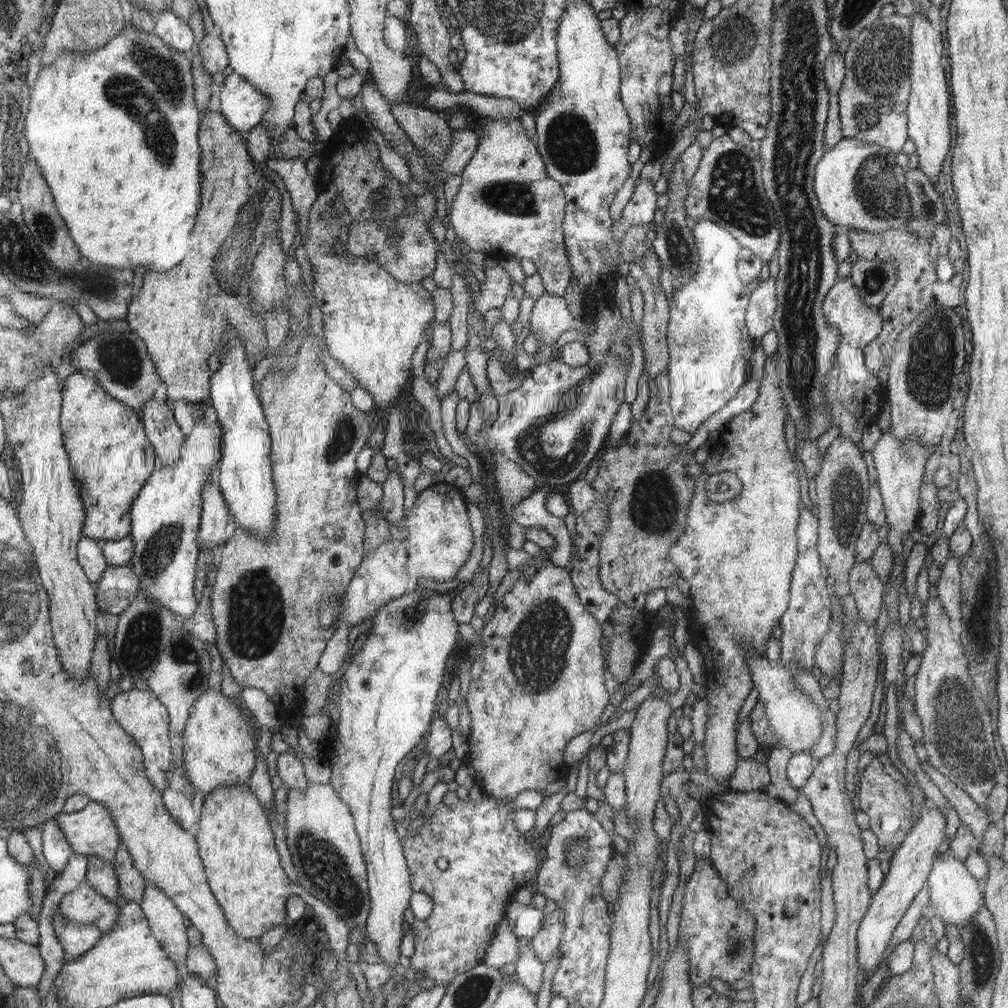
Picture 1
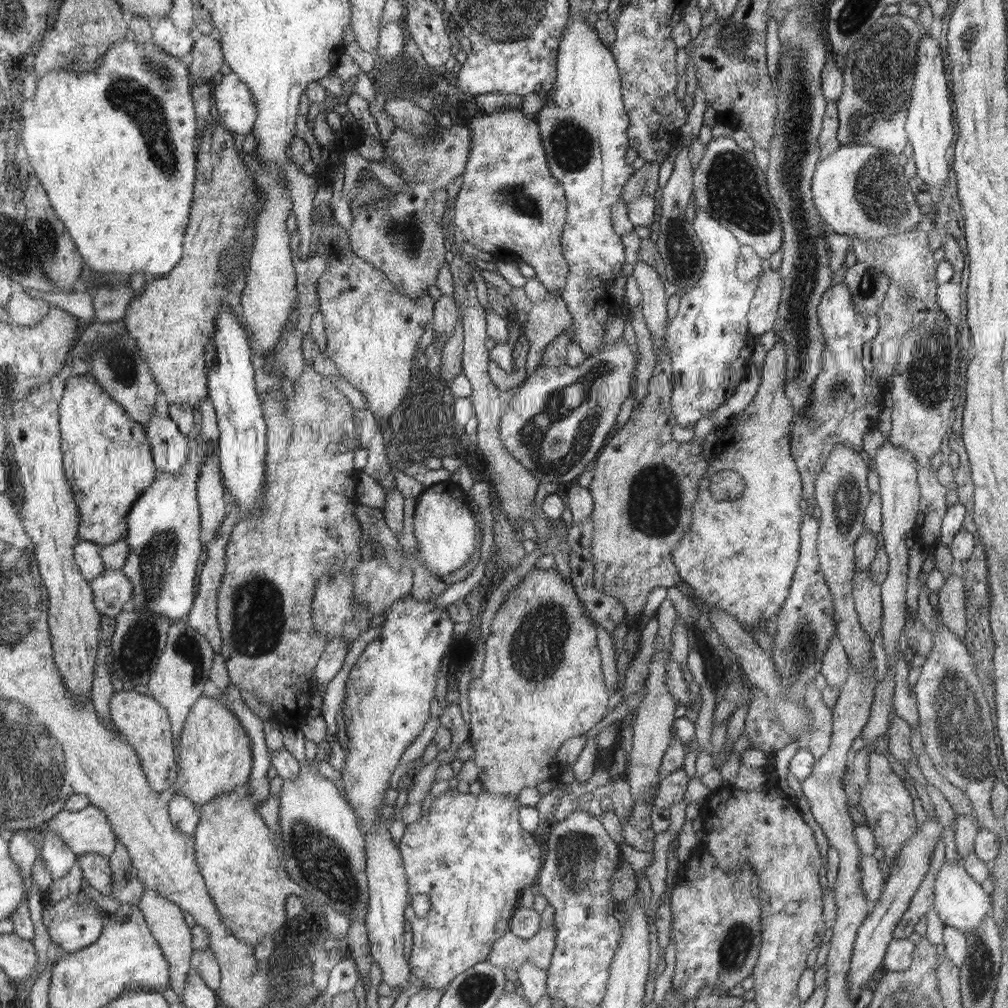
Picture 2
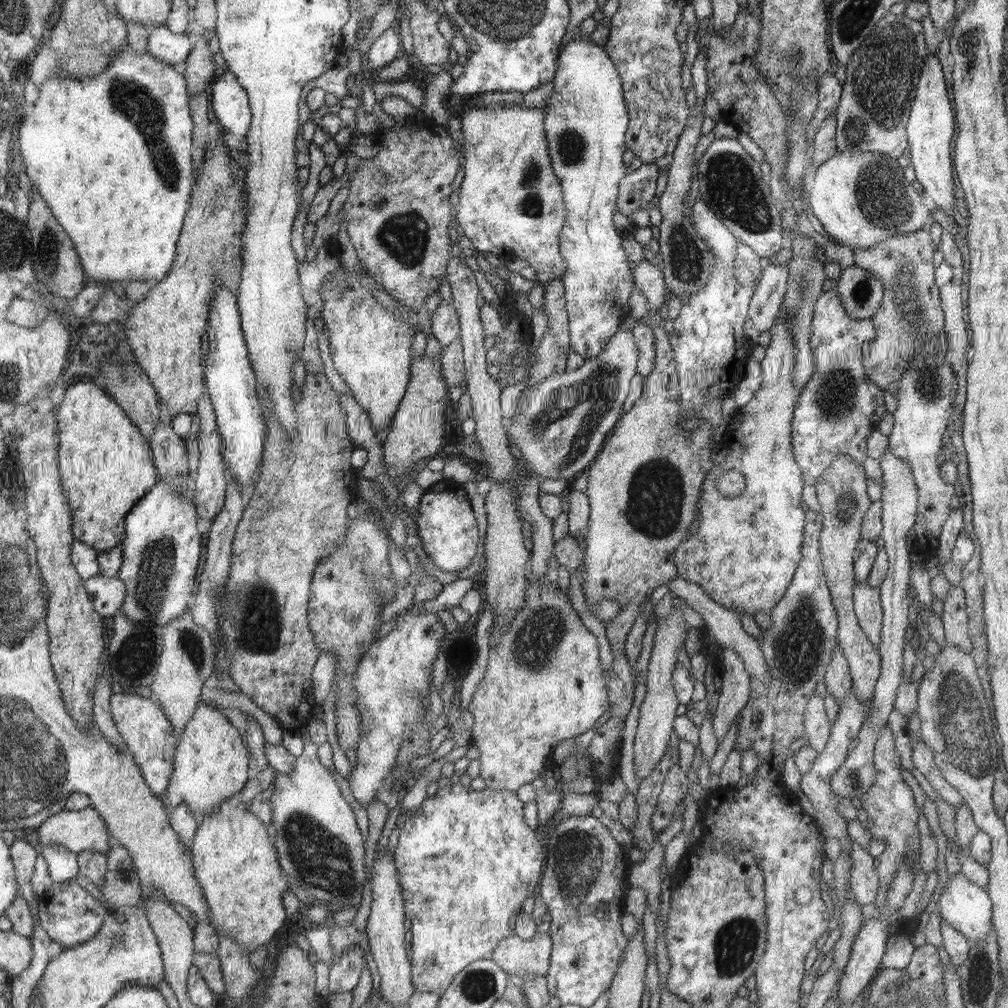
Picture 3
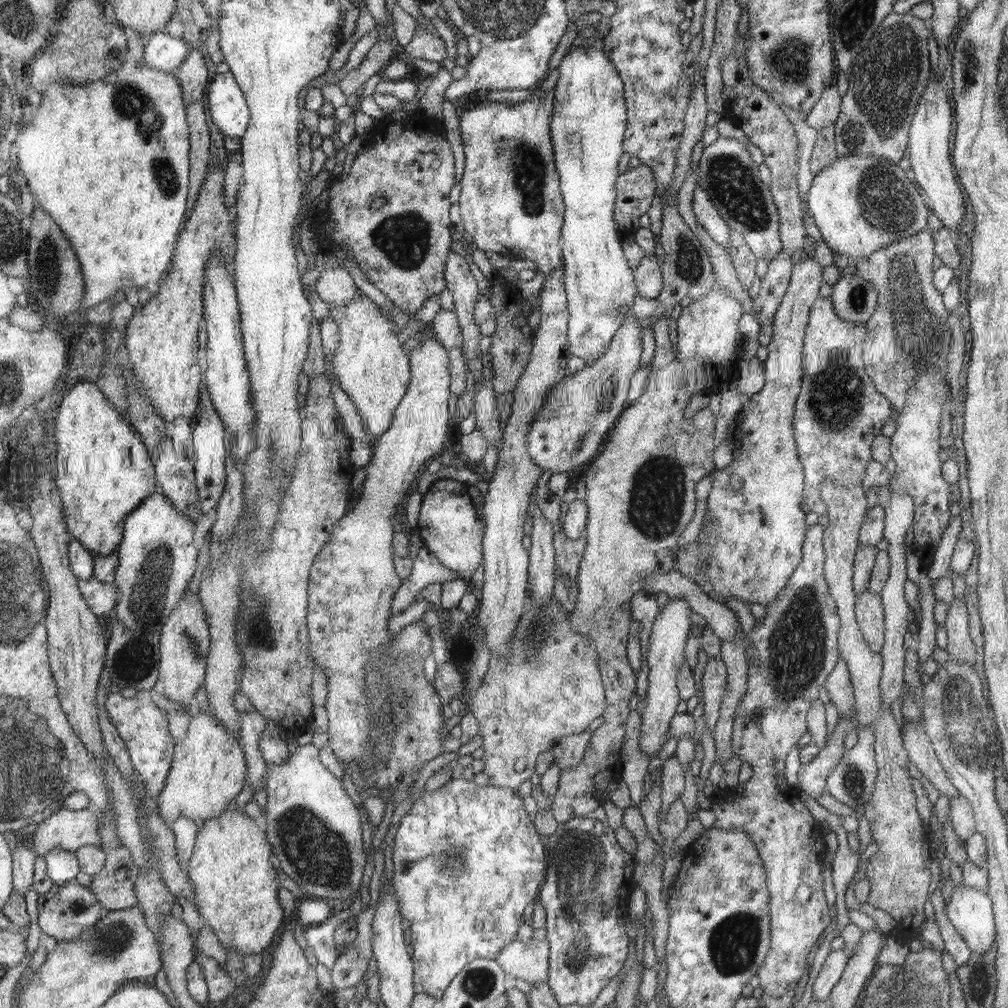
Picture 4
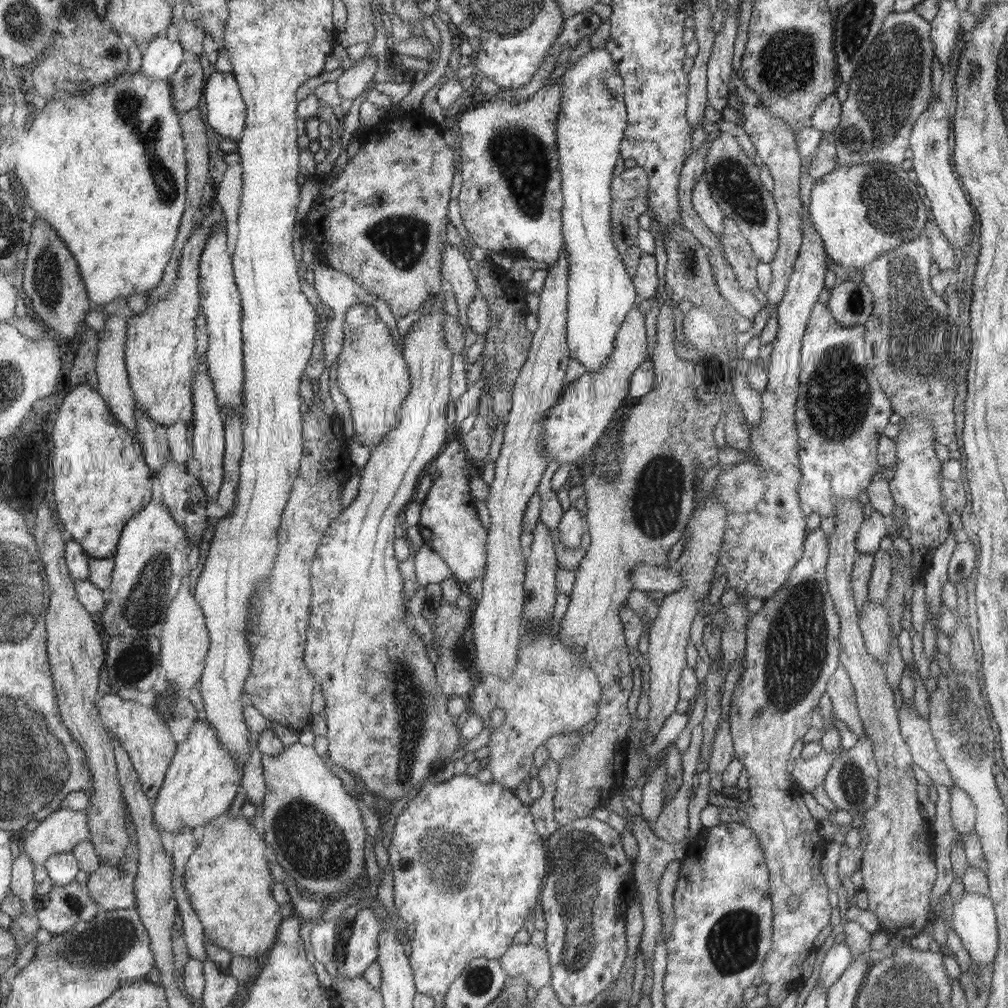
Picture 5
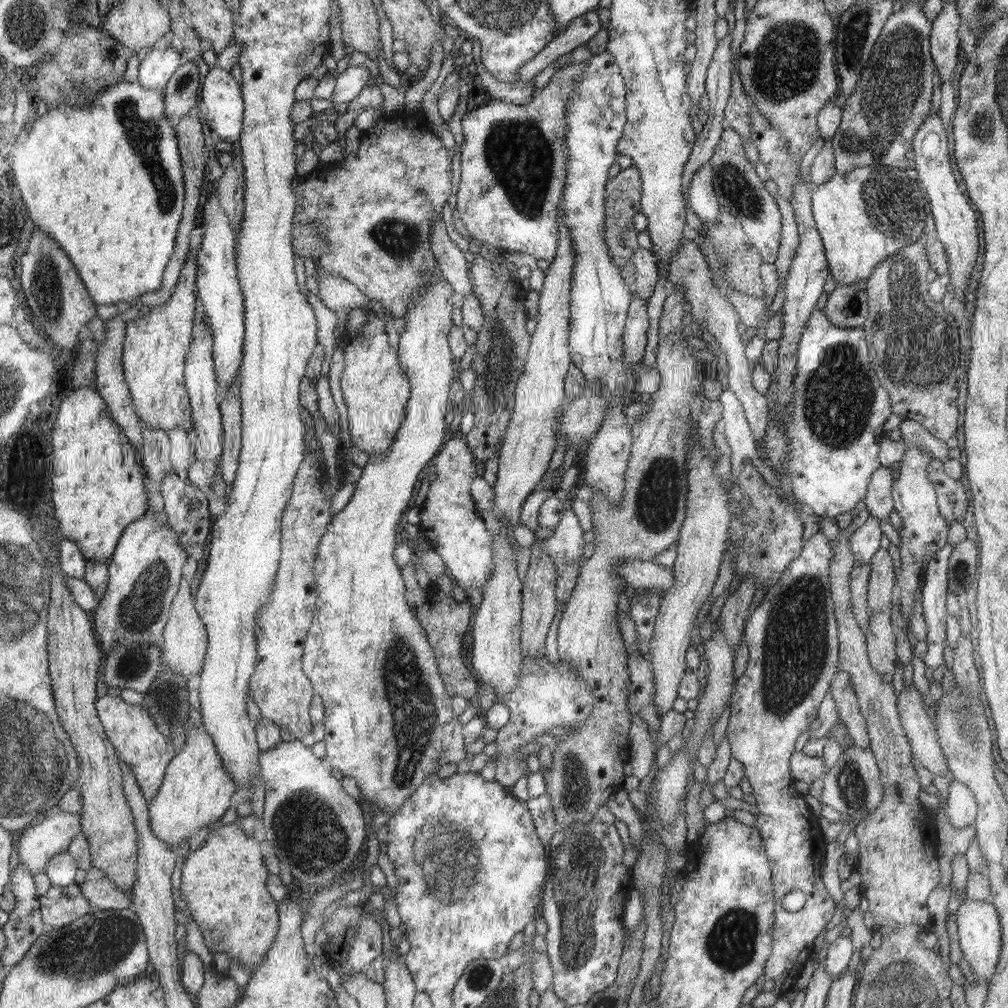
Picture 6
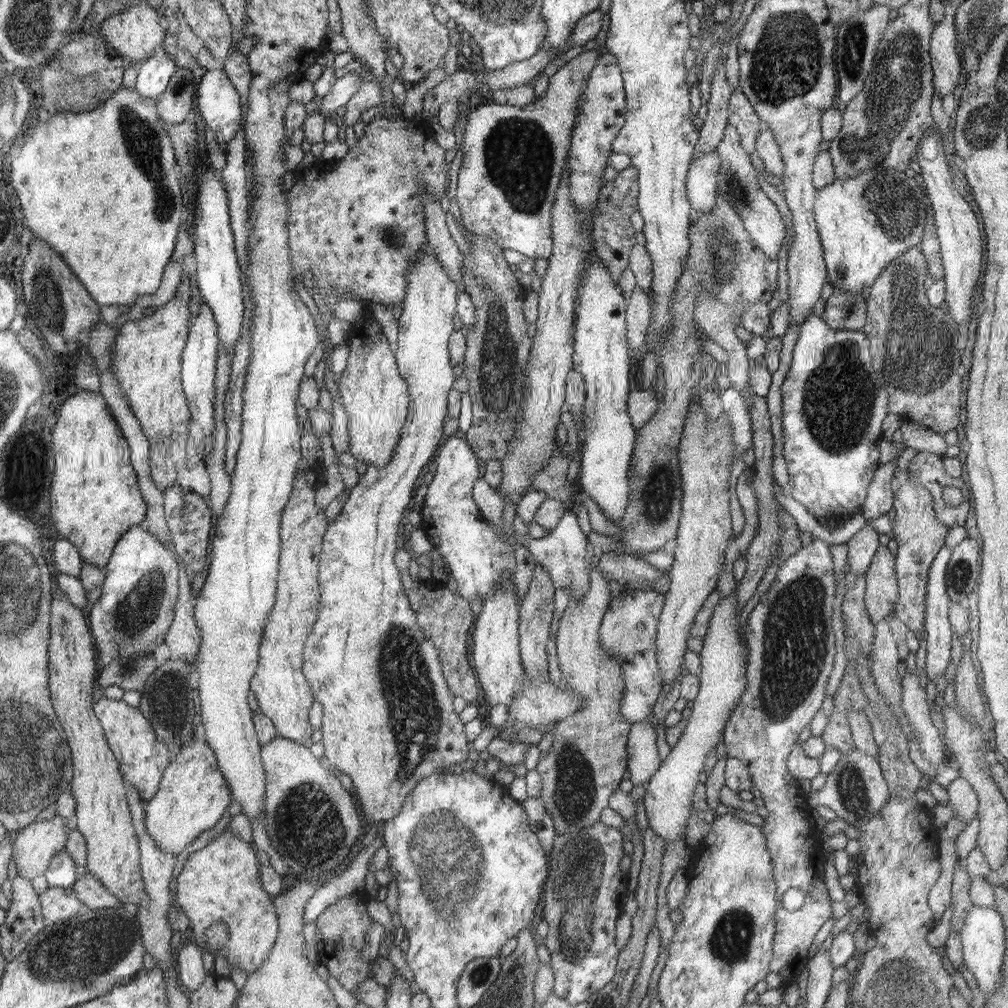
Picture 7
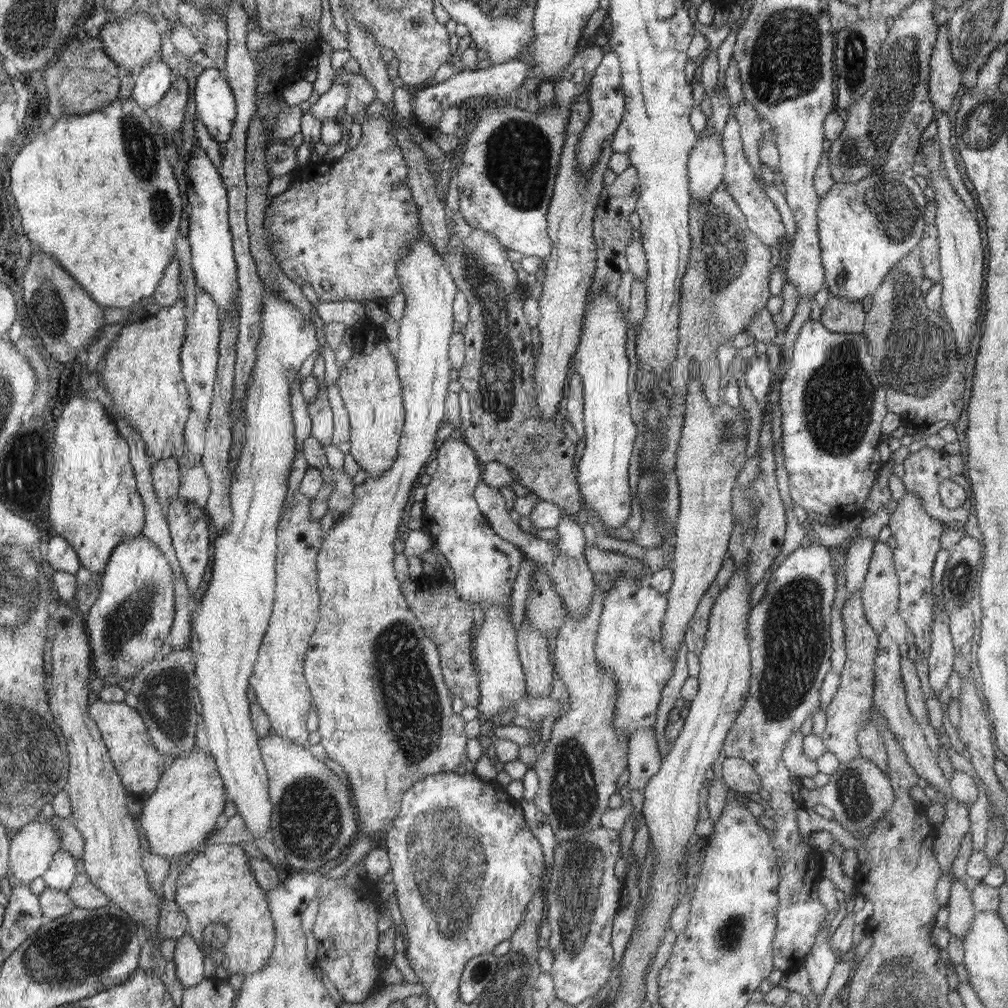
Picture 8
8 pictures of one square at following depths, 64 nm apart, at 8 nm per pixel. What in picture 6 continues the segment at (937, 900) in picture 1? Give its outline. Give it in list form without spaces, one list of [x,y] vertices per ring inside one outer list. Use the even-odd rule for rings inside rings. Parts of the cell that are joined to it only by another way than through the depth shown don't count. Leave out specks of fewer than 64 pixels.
[[[968,899],[960,905],[955,914],[957,932],[960,949],[963,958],[970,964],[975,978],[986,979],[990,984],[990,979],[996,971],[996,965],[1000,961],[1002,928],[1000,918],[995,906],[991,902],[976,901]]]

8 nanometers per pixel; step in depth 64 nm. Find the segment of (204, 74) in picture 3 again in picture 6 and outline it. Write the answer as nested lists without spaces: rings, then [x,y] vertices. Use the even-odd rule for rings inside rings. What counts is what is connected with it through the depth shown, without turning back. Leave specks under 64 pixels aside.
[[[185,60],[168,81],[163,92],[164,114],[174,123],[196,111],[200,90],[200,73],[194,63]]]

